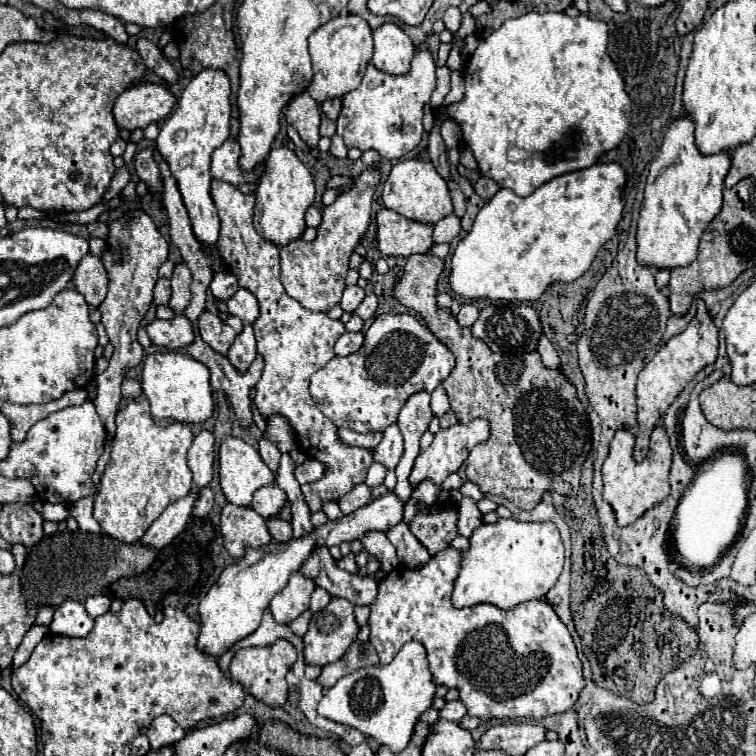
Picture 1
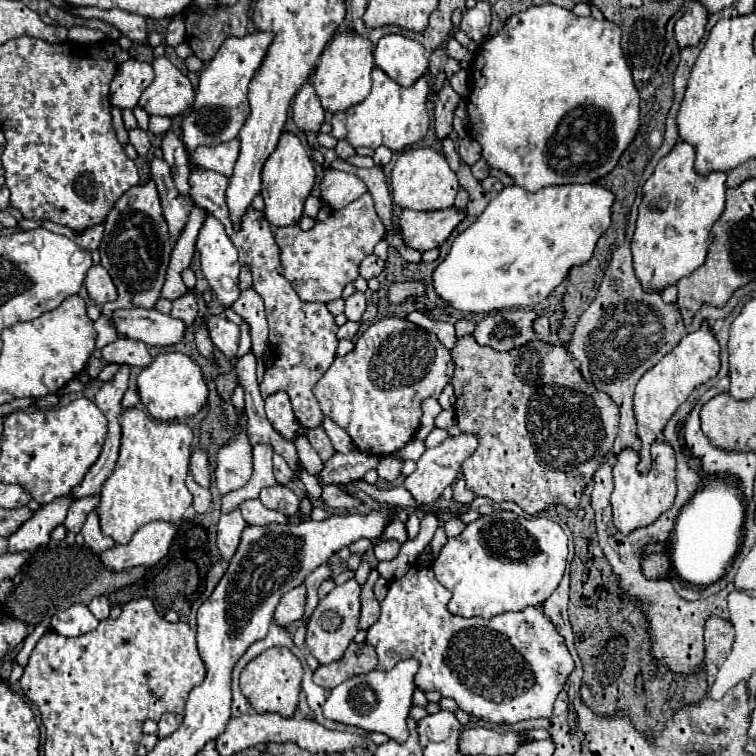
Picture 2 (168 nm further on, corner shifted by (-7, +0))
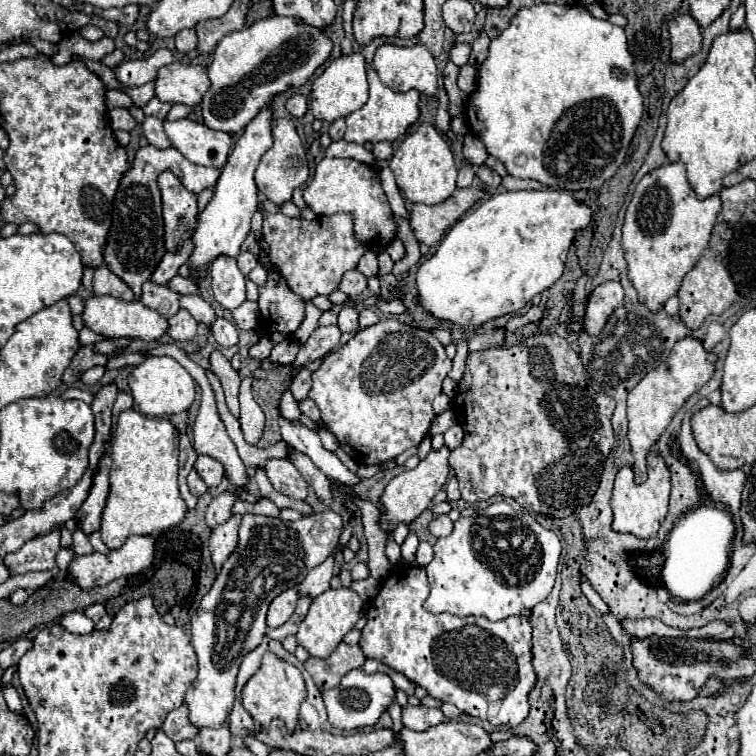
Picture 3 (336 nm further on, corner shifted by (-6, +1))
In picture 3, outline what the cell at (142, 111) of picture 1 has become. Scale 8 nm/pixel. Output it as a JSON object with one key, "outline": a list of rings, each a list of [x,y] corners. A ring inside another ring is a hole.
{"outline":[[[173,62],[157,72],[155,94],[163,102],[195,106],[203,100],[203,94],[209,90],[211,82],[207,78],[207,66],[187,66]]]}

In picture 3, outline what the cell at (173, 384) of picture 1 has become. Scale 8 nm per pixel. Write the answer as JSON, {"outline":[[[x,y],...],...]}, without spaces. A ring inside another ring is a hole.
{"outline":[[[149,356],[145,362],[135,366],[127,378],[135,406],[145,416],[171,416],[187,410],[195,400],[195,380],[191,374],[169,356]]]}

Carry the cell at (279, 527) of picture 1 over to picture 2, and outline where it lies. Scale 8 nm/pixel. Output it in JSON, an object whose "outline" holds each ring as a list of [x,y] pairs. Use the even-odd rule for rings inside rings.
{"outline":[[[248,499],[240,505],[240,511],[244,515],[244,519],[250,525],[270,525],[270,523],[290,523],[290,517],[286,517],[280,511],[272,511],[266,509],[260,499]]]}

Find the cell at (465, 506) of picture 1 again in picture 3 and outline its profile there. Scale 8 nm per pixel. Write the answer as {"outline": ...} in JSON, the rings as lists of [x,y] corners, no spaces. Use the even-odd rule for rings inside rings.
{"outline":[[[439,514],[439,516],[435,516],[435,518],[429,522],[429,532],[431,532],[435,538],[447,536],[447,534],[451,534],[451,530],[453,530],[453,522],[449,520],[447,514]]]}

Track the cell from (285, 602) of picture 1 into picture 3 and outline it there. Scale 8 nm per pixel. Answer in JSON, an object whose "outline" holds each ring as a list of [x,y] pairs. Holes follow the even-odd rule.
{"outline":[[[289,588],[285,592],[281,592],[269,606],[269,612],[267,612],[267,626],[269,628],[279,628],[281,624],[285,624],[293,610],[295,610],[295,604],[297,604],[297,588]]]}

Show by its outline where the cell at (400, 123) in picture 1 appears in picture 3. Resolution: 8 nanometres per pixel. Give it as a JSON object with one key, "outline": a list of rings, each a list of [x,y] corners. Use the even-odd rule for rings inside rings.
{"outline":[[[369,68],[369,72],[367,72],[367,82],[369,82],[369,100],[367,100],[367,104],[363,108],[351,112],[345,118],[347,120],[345,140],[347,142],[355,142],[355,144],[365,144],[365,142],[377,144],[381,140],[395,142],[419,118],[419,92],[417,90],[393,92],[391,88],[387,88],[379,80],[379,76],[377,76],[377,72],[373,68]]]}

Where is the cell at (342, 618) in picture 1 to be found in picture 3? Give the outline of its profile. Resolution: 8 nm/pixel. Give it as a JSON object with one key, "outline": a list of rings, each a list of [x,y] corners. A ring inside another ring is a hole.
{"outline":[[[337,588],[337,590],[327,590],[321,596],[313,598],[309,612],[305,616],[305,620],[299,624],[297,630],[297,642],[311,654],[317,658],[327,658],[337,644],[341,642],[341,638],[353,630],[355,622],[363,616],[363,600],[351,590],[351,588]]]}

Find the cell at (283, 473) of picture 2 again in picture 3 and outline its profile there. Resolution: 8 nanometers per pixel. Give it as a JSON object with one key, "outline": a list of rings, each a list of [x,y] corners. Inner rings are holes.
{"outline":[[[271,458],[265,464],[265,472],[273,484],[273,488],[289,498],[305,500],[307,498],[307,482],[303,482],[303,476],[297,472],[297,468],[281,458]]]}

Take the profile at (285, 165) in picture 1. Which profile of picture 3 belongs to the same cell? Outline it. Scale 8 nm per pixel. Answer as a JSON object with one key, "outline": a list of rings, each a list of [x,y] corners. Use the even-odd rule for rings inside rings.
{"outline":[[[279,118],[273,124],[273,146],[263,154],[261,164],[255,170],[255,184],[273,204],[281,206],[283,202],[291,200],[295,188],[305,184],[307,176],[309,176],[309,168],[307,168],[305,148],[295,130],[295,124],[291,122],[291,118]]]}

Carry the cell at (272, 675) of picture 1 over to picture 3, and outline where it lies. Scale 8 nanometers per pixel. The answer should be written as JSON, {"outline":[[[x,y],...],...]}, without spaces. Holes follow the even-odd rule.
{"outline":[[[267,652],[263,656],[261,668],[249,678],[249,682],[243,688],[243,706],[251,714],[251,718],[257,724],[261,724],[263,728],[267,728],[271,724],[271,720],[279,718],[285,722],[287,730],[295,730],[299,706],[305,700],[305,696],[307,696],[307,692],[305,692],[305,682],[303,682],[301,672],[293,664]]]}

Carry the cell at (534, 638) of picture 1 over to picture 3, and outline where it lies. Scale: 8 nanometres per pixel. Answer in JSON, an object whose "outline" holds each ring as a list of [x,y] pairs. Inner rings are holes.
{"outline":[[[419,566],[395,568],[379,588],[377,598],[367,608],[367,624],[361,632],[359,648],[365,658],[373,658],[391,666],[395,672],[407,676],[413,684],[423,686],[429,696],[457,706],[463,714],[489,720],[491,724],[517,726],[529,714],[527,696],[533,690],[537,678],[531,666],[531,624],[525,616],[509,616],[499,622],[491,622],[483,616],[459,618],[453,614],[429,614],[423,608],[425,596],[429,596],[427,574]]]}

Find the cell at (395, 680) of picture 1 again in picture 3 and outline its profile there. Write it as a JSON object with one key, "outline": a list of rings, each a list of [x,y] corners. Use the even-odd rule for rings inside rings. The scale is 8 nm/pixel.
{"outline":[[[351,670],[343,676],[337,688],[323,692],[323,702],[327,706],[329,724],[339,730],[357,730],[365,726],[373,726],[379,716],[387,710],[387,706],[395,698],[395,686],[385,674],[365,674],[363,670]]]}

